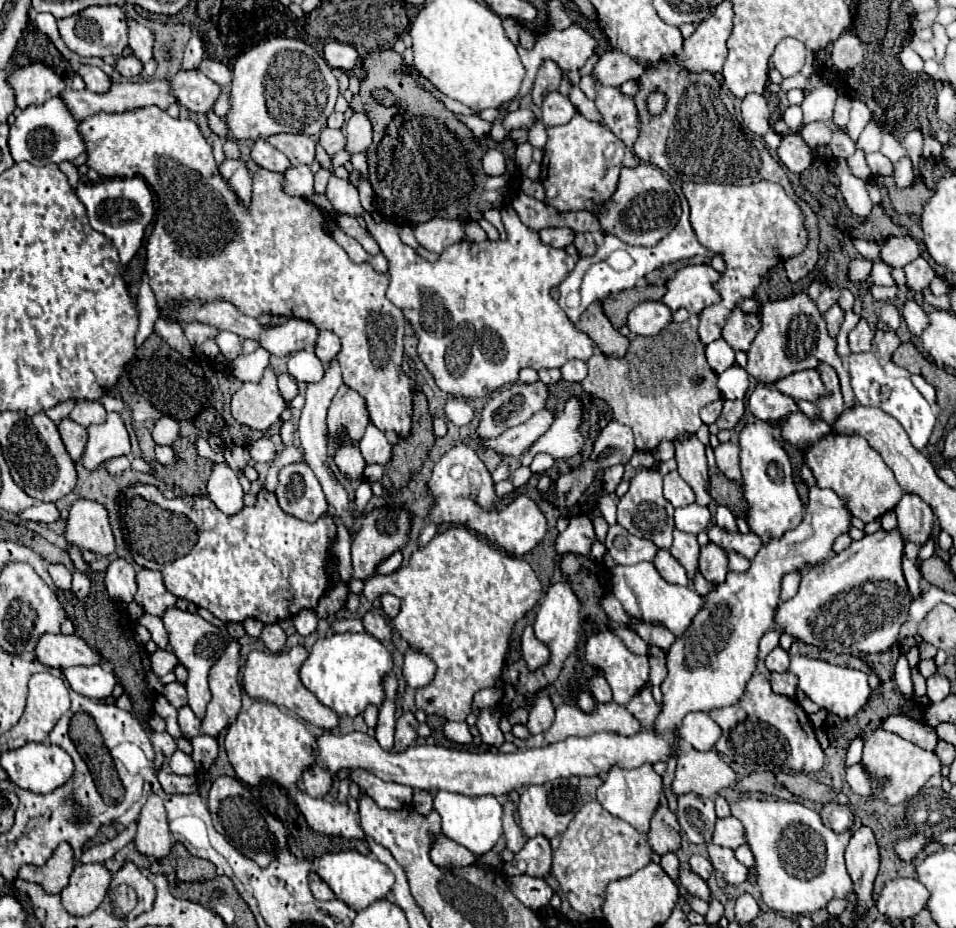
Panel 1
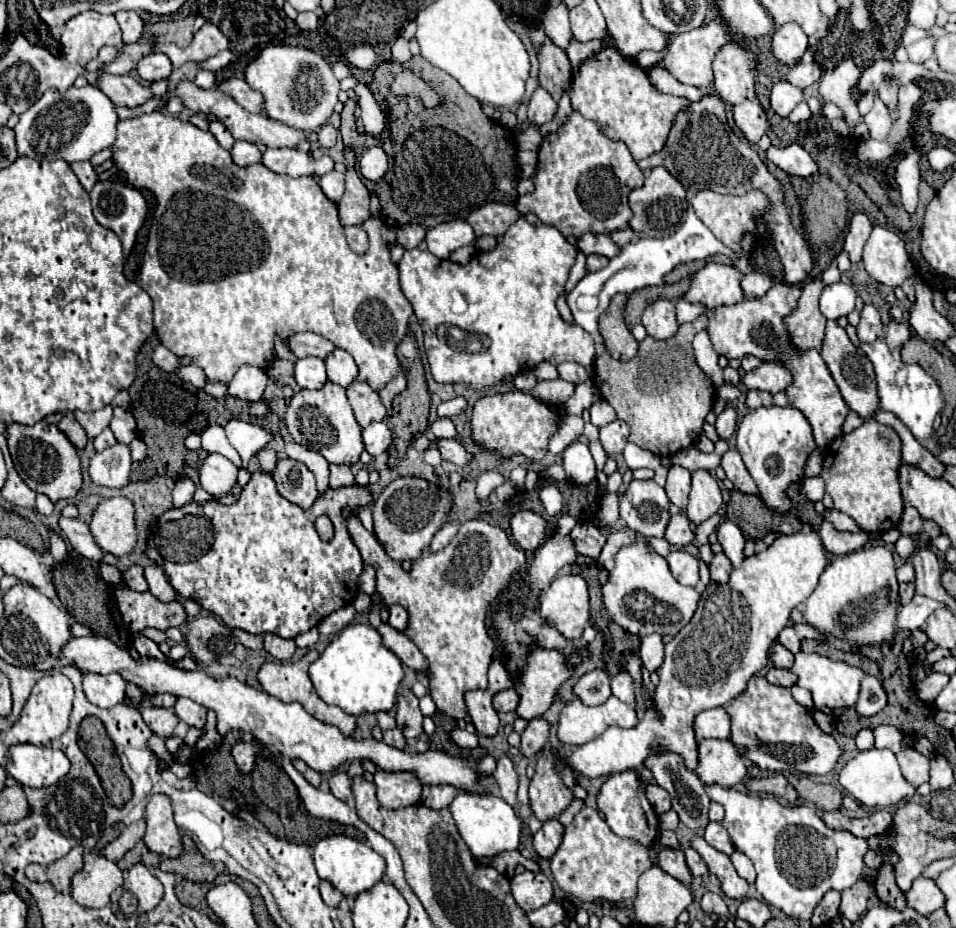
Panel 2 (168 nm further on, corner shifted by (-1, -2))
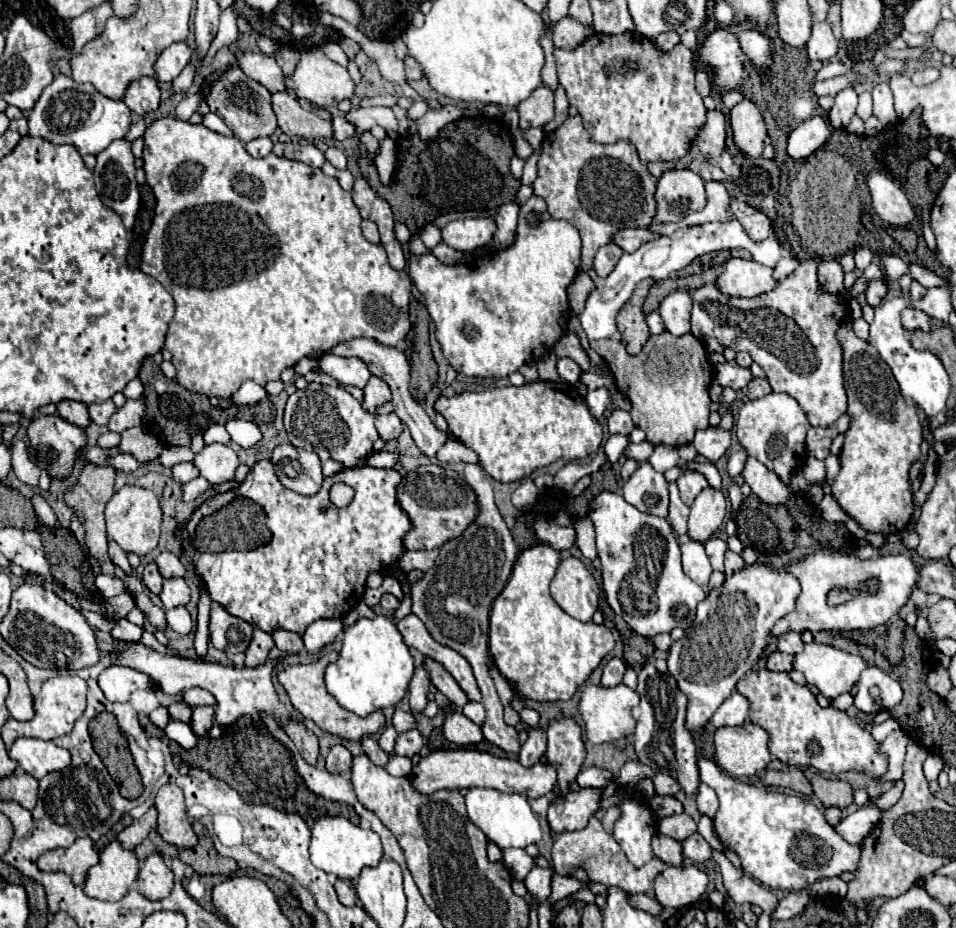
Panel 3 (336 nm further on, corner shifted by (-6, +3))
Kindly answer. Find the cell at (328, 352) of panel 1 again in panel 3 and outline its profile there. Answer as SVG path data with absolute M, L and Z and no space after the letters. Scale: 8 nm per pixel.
M336 355L320 357L320 371L328 373L342 385L354 385L360 389L372 375L364 365L364 361L360 361L358 357L336 357Z

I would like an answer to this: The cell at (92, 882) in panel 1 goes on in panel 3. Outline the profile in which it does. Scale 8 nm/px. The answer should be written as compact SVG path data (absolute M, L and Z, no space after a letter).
M112 841L102 853L100 861L88 871L84 893L100 901L118 901L126 895L138 875L138 859L132 851L122 849Z

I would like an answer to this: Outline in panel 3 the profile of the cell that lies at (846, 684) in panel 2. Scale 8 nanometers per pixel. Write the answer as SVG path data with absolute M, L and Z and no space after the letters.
M808 643L808 645L804 645L804 651L796 655L794 669L802 671L808 685L812 685L818 693L822 693L828 699L834 699L842 693L850 693L850 689L858 683L860 673L866 669L866 663L860 655L850 655L850 653L844 653L844 651L830 647L830 645Z

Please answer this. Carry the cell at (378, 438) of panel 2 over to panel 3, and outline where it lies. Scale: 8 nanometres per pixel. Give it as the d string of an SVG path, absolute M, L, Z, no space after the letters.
M396 413L376 415L376 431L382 441L392 441L402 433L402 423Z

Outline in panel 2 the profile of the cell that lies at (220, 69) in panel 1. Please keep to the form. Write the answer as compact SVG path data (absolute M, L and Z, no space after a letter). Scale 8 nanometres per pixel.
M201 70L201 72L197 74L197 78L195 78L195 84L197 84L199 88L203 88L203 90L213 88L213 86L215 86L215 74L209 72L209 70Z

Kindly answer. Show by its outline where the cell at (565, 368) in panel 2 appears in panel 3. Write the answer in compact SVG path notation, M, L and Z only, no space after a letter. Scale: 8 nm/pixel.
M564 357L564 359L558 359L558 373L560 373L560 377L564 381L568 381L570 385L576 385L578 379L580 379L582 369L580 369L580 365L574 359Z

